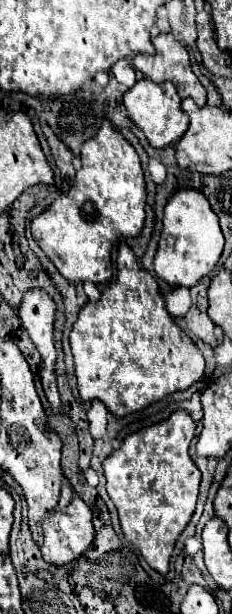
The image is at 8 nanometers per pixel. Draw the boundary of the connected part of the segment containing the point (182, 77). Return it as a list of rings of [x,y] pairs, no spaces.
[[[171,32],[159,34],[153,40],[155,54],[137,54],[133,58],[133,66],[143,72],[145,78],[161,84],[171,80],[181,98],[193,98],[197,106],[205,106],[207,96],[203,84],[191,72],[191,62],[185,46],[173,38]]]

